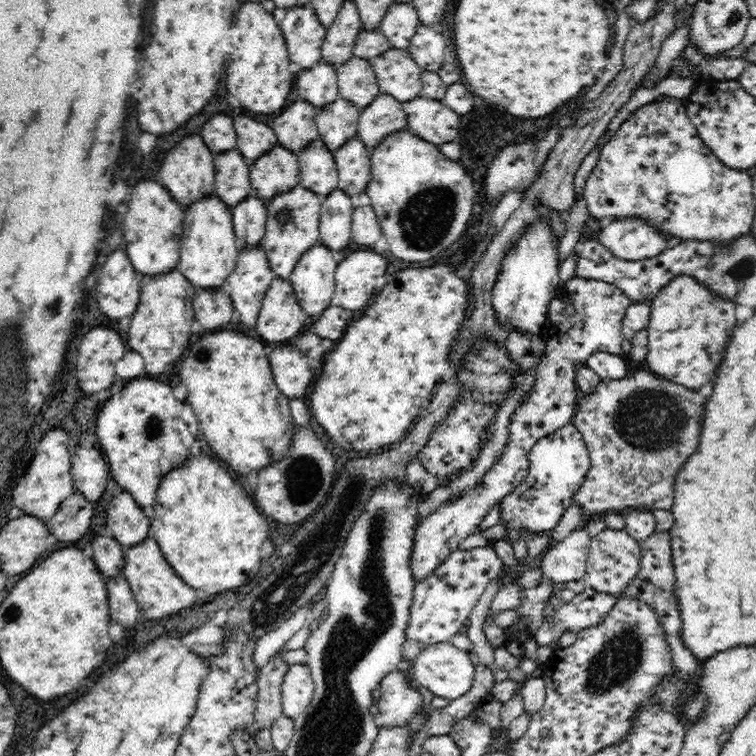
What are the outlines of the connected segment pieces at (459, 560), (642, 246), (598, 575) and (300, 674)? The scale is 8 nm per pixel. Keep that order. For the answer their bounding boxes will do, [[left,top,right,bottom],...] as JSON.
[[402,546,503,665],[594,219,671,262],[584,529,639,594],[281,664,315,719]]

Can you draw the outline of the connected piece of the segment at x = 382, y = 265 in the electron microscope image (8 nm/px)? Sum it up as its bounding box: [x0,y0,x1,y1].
[331,250,388,310]

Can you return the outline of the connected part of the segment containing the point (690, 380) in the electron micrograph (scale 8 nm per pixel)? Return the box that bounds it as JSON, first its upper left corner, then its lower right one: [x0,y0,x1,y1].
[644,277,736,390]

